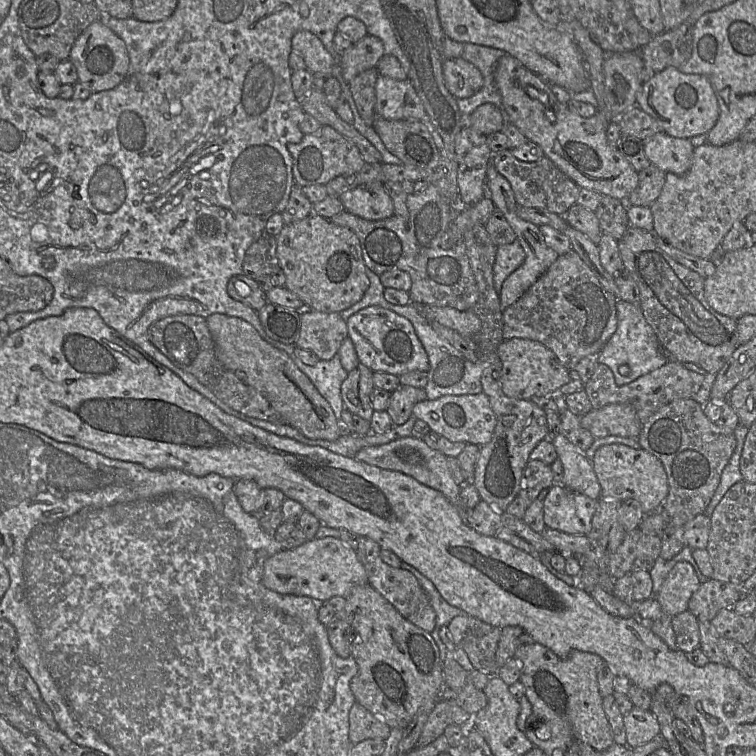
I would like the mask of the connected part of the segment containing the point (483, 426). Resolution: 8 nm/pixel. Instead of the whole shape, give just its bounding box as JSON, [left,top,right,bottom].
[413,392,497,447]

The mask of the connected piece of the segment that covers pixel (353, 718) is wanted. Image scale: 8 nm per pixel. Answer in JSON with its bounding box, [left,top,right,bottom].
[349,702,392,744]

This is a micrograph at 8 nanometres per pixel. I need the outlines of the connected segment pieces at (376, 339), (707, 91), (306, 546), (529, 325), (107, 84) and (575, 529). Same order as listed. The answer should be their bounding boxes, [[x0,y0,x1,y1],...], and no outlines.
[[346,306,429,376],[636,67,719,138],[262,537,367,603],[502,251,617,370],[69,18,129,93],[543,485,598,536]]

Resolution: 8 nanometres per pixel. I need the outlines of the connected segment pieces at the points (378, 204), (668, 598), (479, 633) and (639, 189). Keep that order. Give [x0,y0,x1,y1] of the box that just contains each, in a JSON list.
[[338,182,394,220],[656,562,701,618],[461,617,502,676],[626,163,665,207]]

